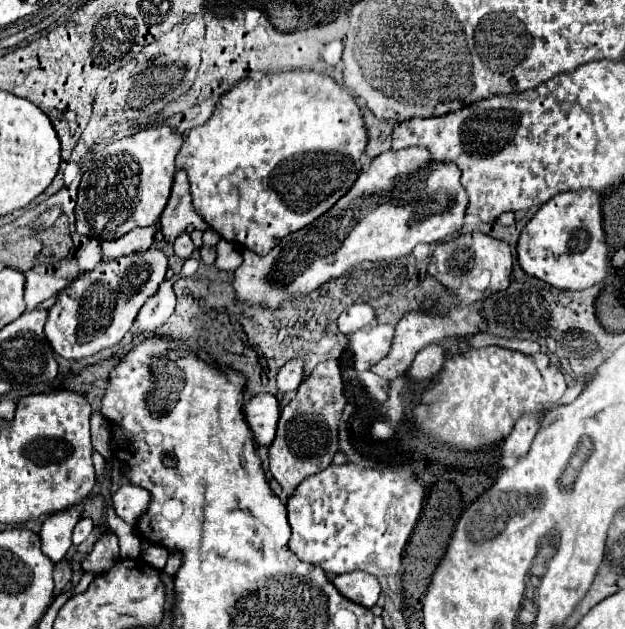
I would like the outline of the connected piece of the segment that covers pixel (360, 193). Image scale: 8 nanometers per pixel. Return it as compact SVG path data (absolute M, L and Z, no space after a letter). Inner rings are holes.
M405 148L405 150L397 150L397 152L387 150L387 152L379 154L377 158L373 158L373 162L371 162L369 166L365 166L365 168L359 172L359 178L355 180L355 184L351 186L351 190L349 190L341 200L337 200L335 206L331 206L331 210L327 210L319 220L315 220L315 222L311 222L309 226L297 230L295 234L285 236L275 248L271 248L271 252L269 252L267 256L259 256L259 254L255 254L255 252L251 252L251 250L245 250L245 252L243 252L243 264L233 272L233 278L231 278L231 286L233 286L233 290L235 290L237 300L247 302L247 306L263 306L263 308L269 308L269 310L277 310L277 308L281 308L281 304L287 302L287 300L303 300L303 298L307 298L311 292L319 290L321 284L325 284L325 282L329 282L329 280L337 280L337 278L343 276L347 270L351 270L353 266L357 266L357 264L361 264L361 262L365 262L365 260L369 260L369 262L395 260L395 258L401 258L401 256L411 254L413 248L415 248L417 244L443 240L445 236L457 232L457 230L463 226L463 216L465 216L465 208L467 208L467 194L465 194L465 190L463 190L461 184L459 184L459 176L461 176L461 172L459 172L459 168L457 168L455 164L451 164L451 162L433 162L431 156L429 156L429 152L427 152L425 148Z

